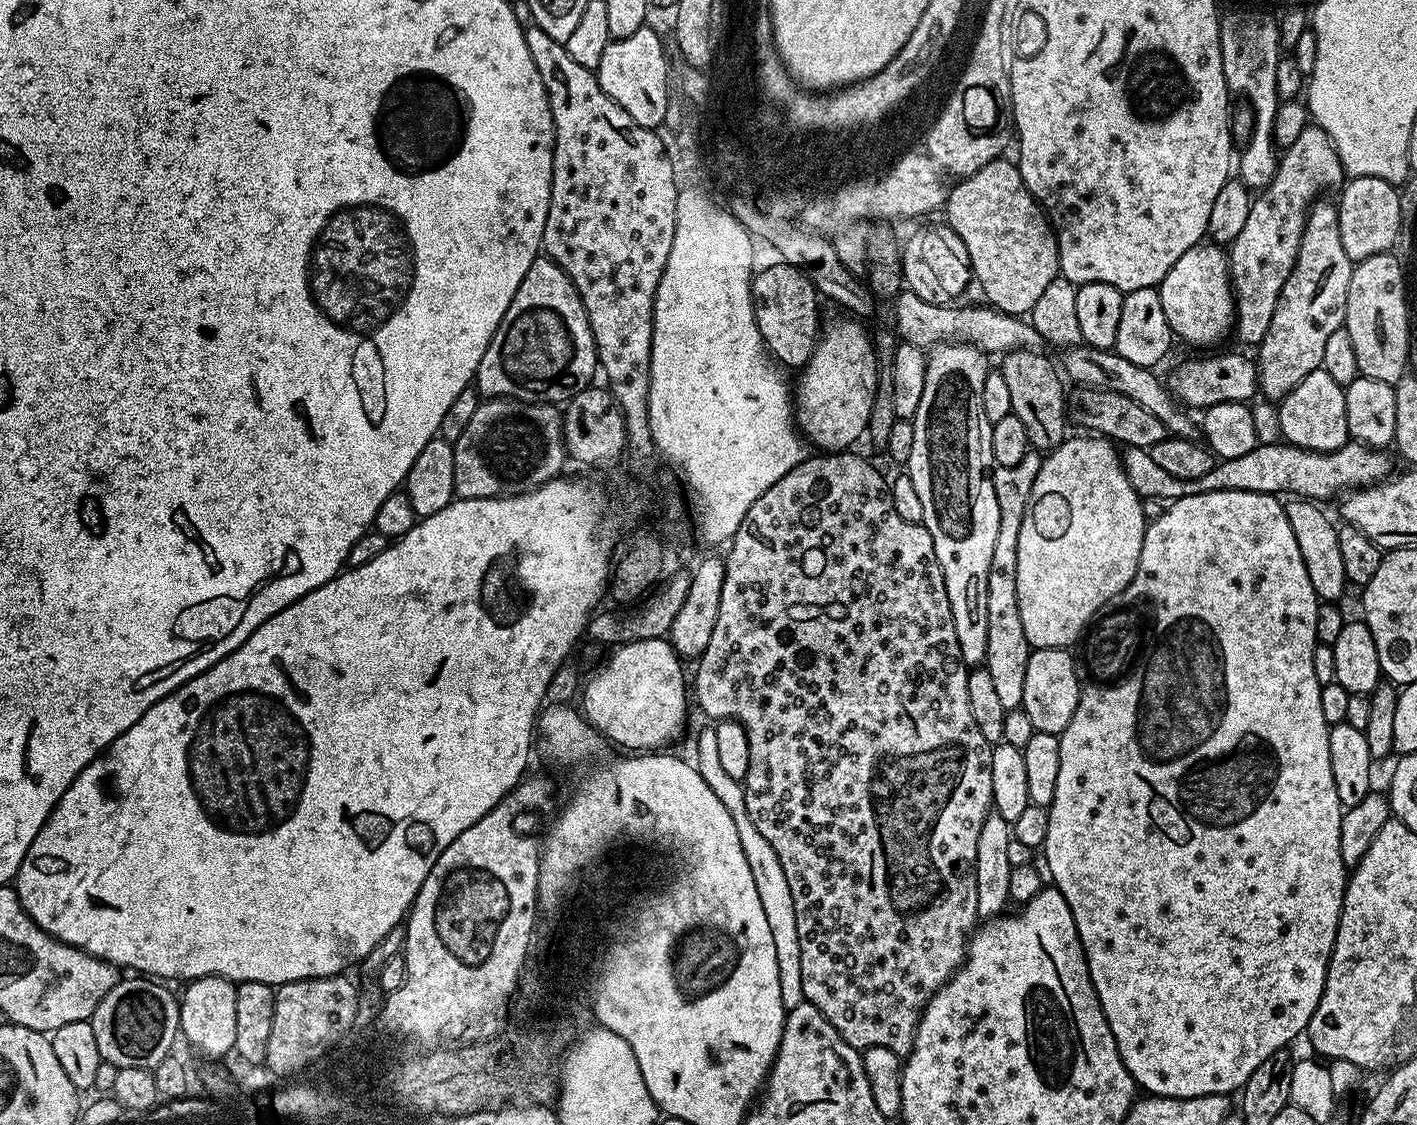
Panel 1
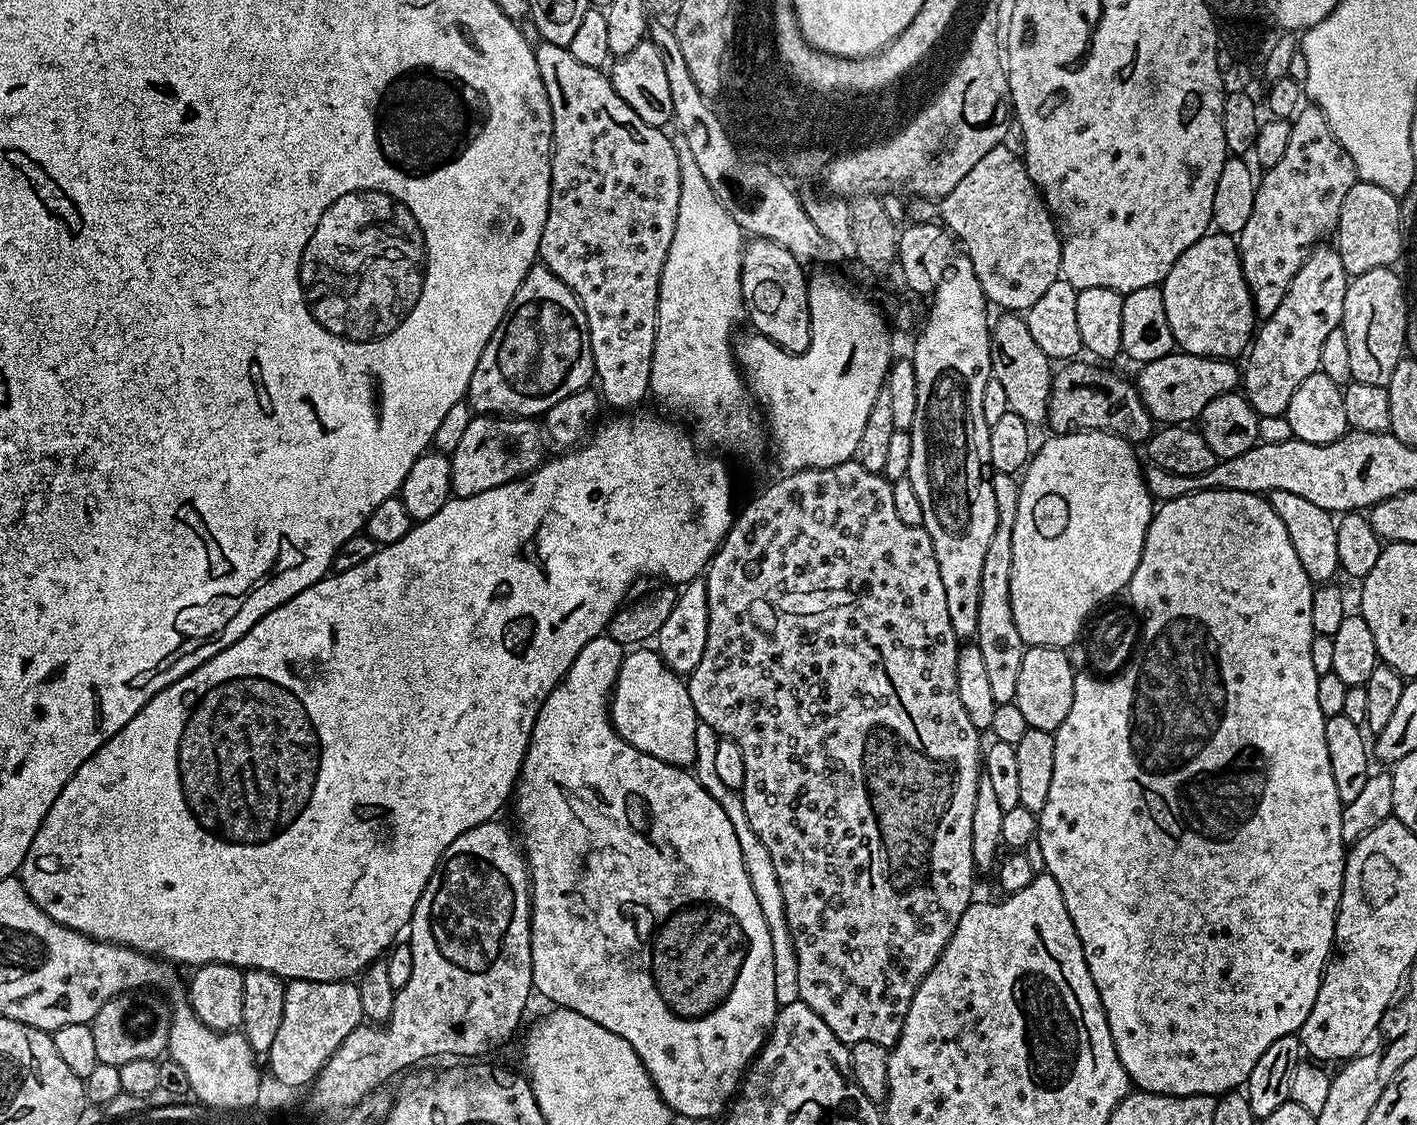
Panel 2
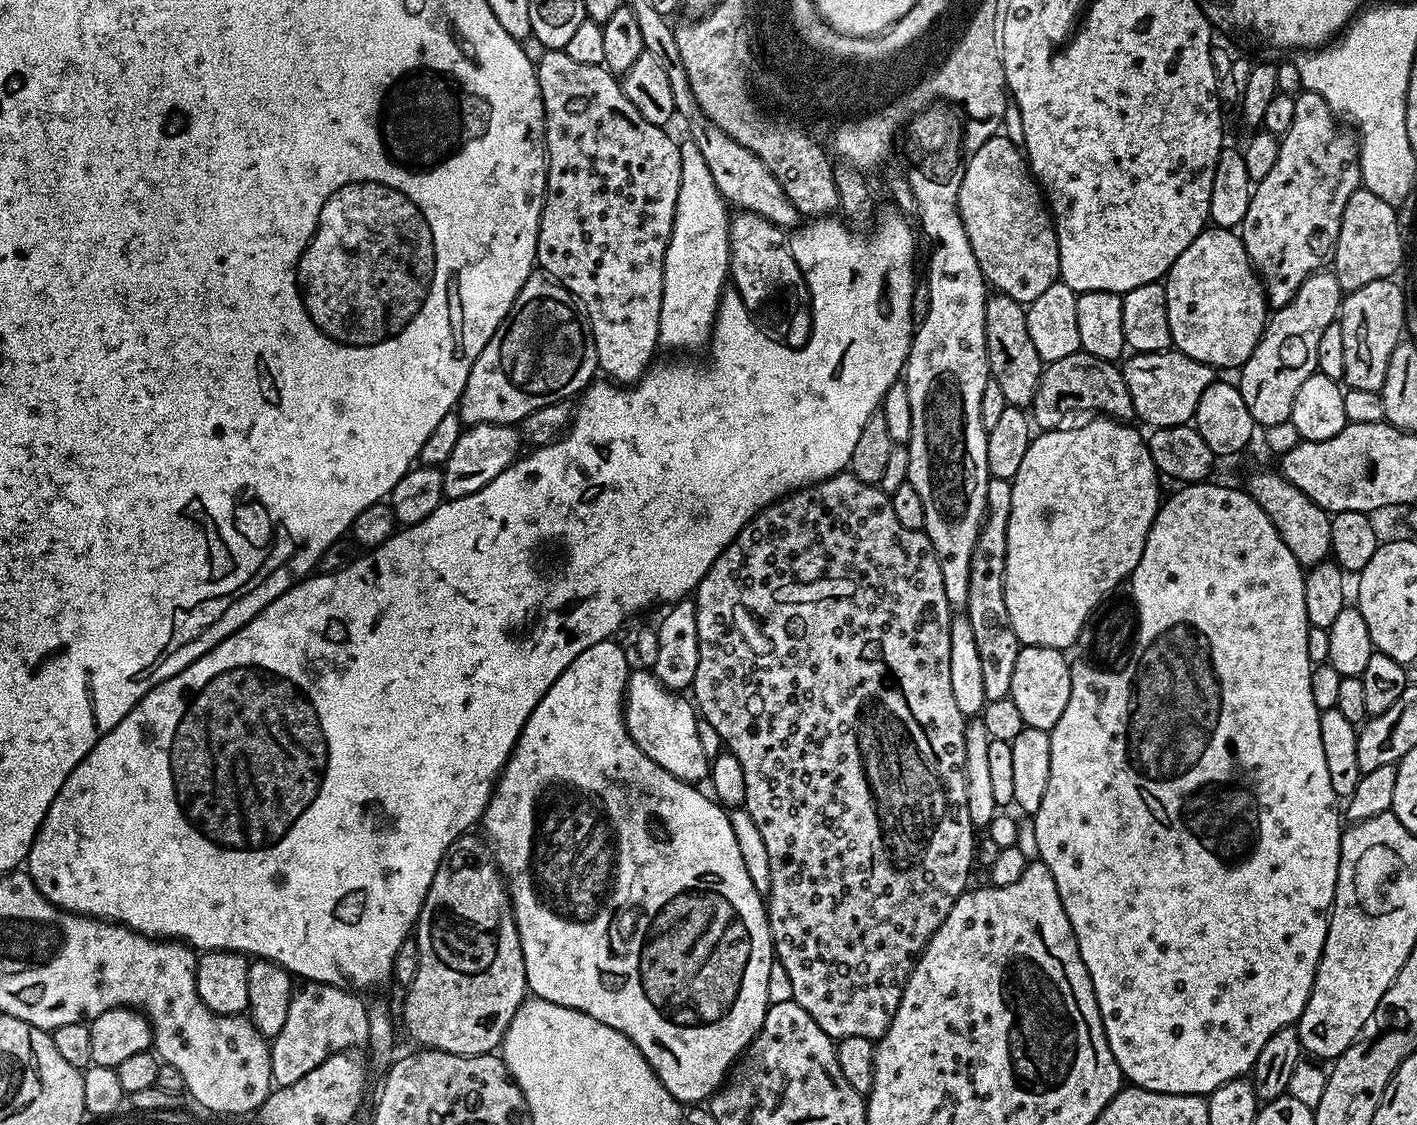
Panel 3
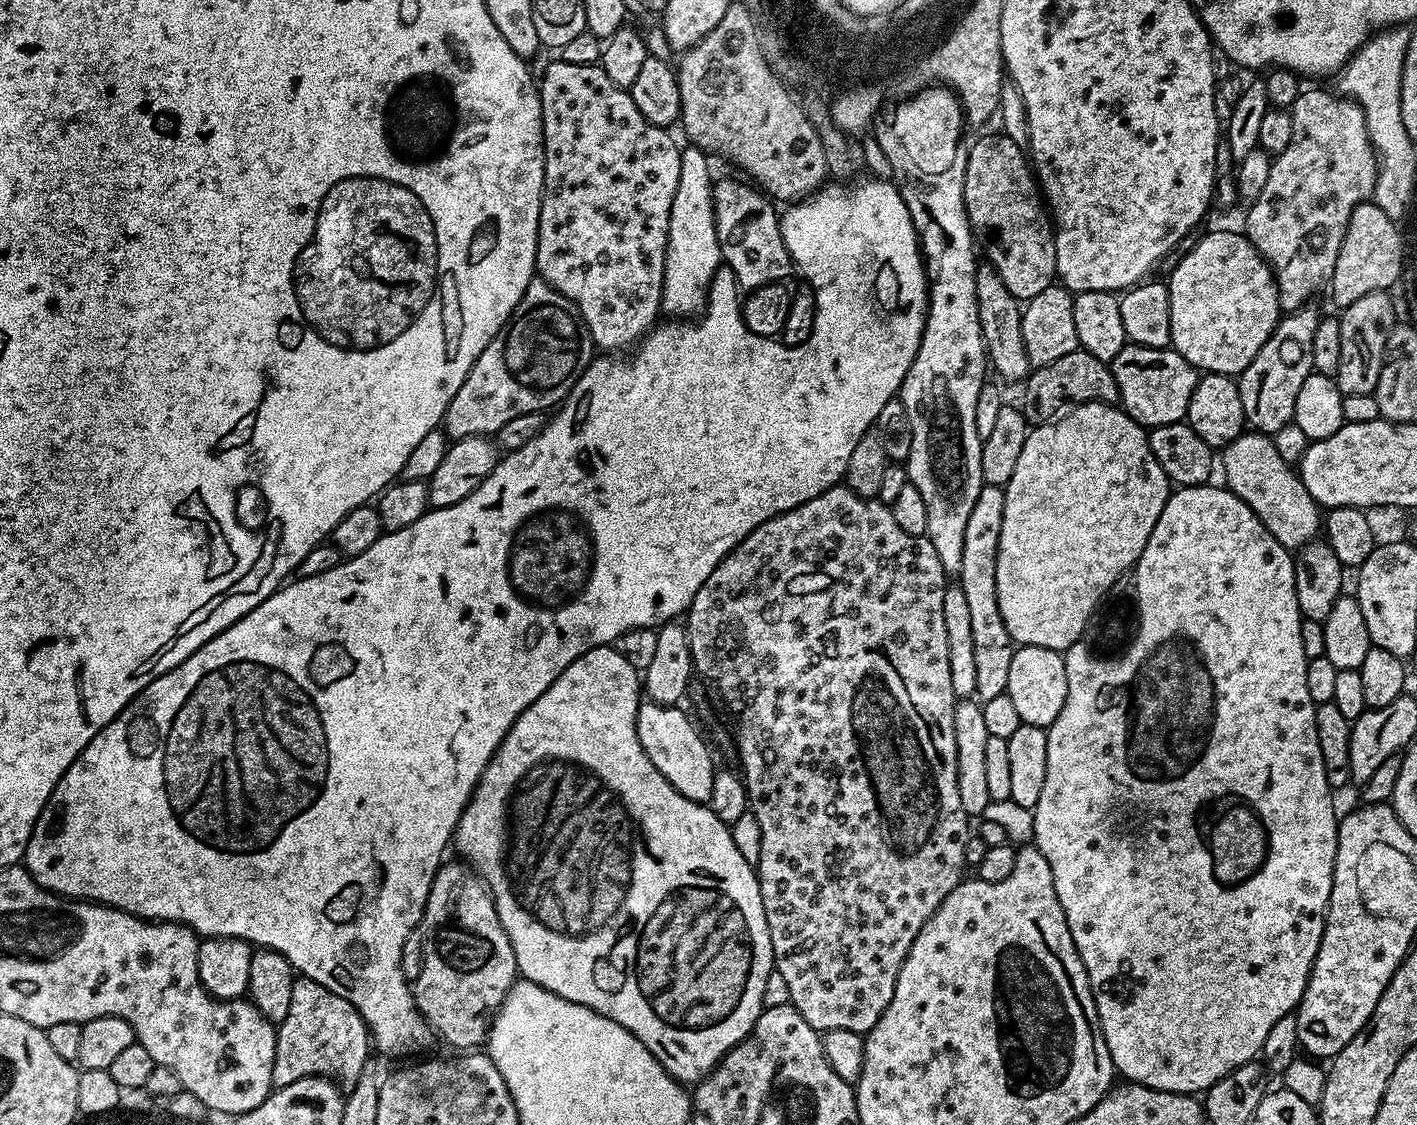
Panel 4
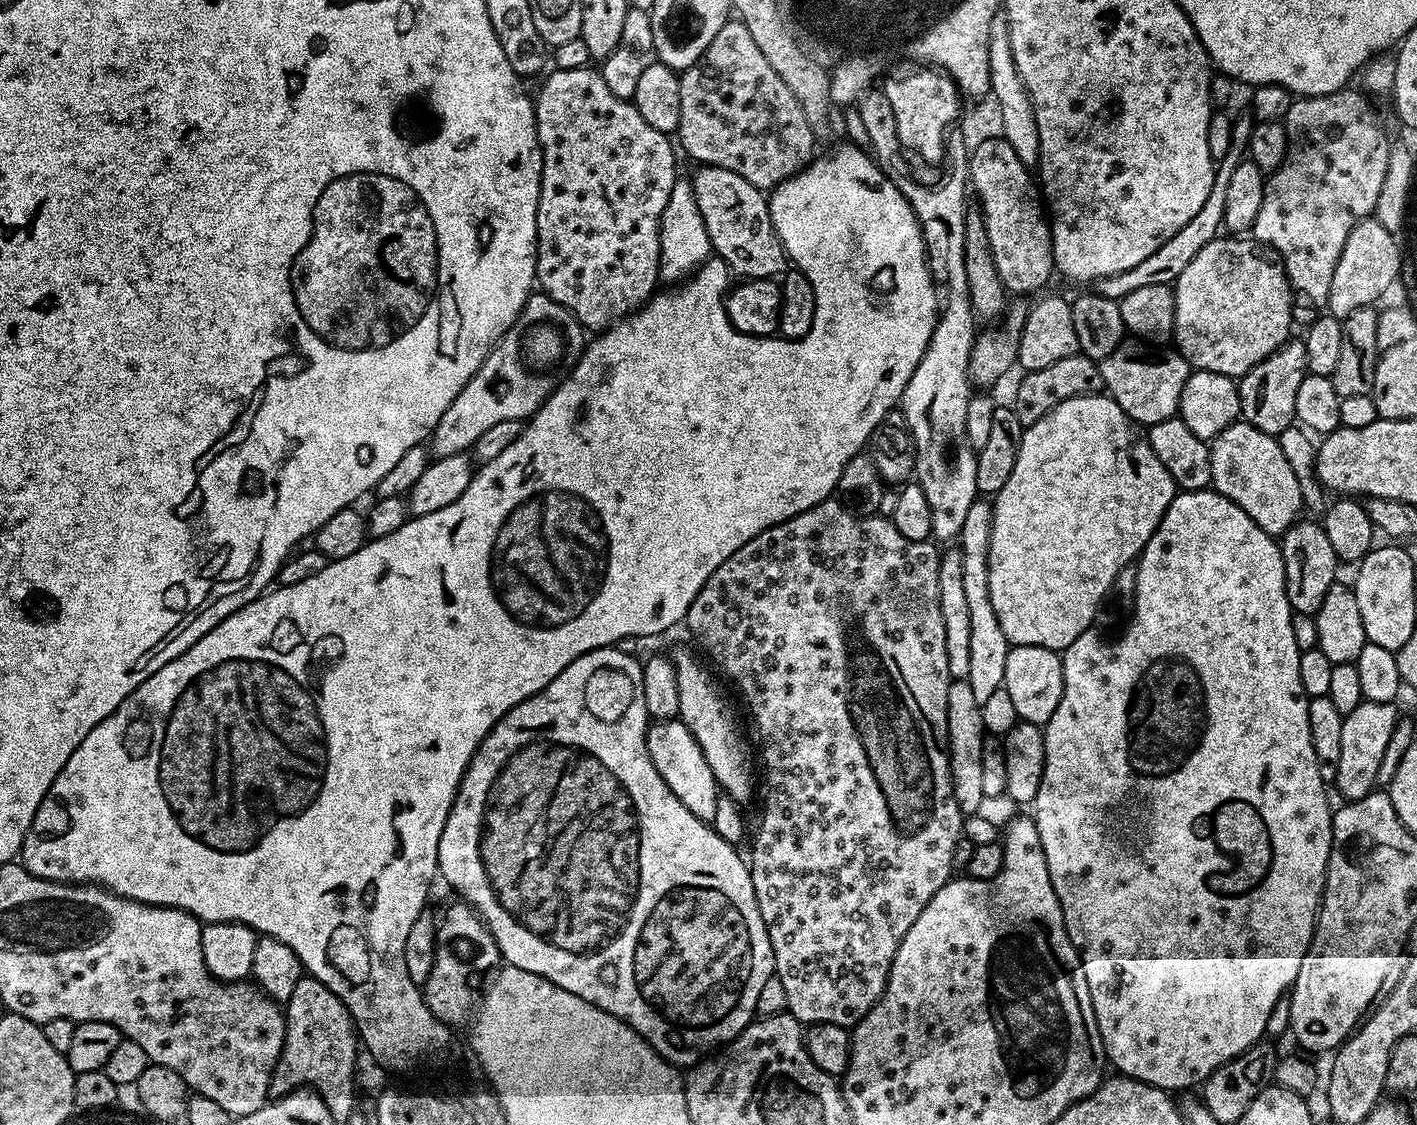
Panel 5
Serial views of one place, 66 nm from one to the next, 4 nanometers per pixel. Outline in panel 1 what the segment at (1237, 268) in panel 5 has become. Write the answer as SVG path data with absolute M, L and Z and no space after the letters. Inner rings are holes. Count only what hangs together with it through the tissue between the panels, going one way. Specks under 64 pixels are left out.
M1201 242L1195 244L1190 250L1186 250L1186 254L1182 254L1182 258L1178 258L1178 262L1174 262L1174 266L1170 266L1170 270L1162 277L1158 285L1158 291L1162 298L1162 310L1166 313L1166 322L1172 327L1173 337L1186 340L1190 344L1216 344L1223 338L1227 332L1233 331L1236 322L1236 298L1232 294L1232 275L1228 273L1228 252L1219 244L1211 242Z

